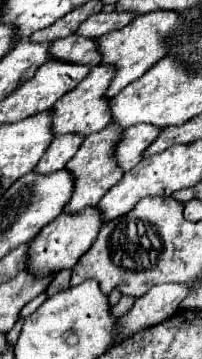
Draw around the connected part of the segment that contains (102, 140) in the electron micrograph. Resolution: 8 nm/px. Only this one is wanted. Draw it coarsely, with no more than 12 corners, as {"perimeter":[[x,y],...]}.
{"perimeter":[[110,123],[88,135],[66,169],[74,195],[66,213],[98,205],[124,173],[116,145],[124,135]]}

